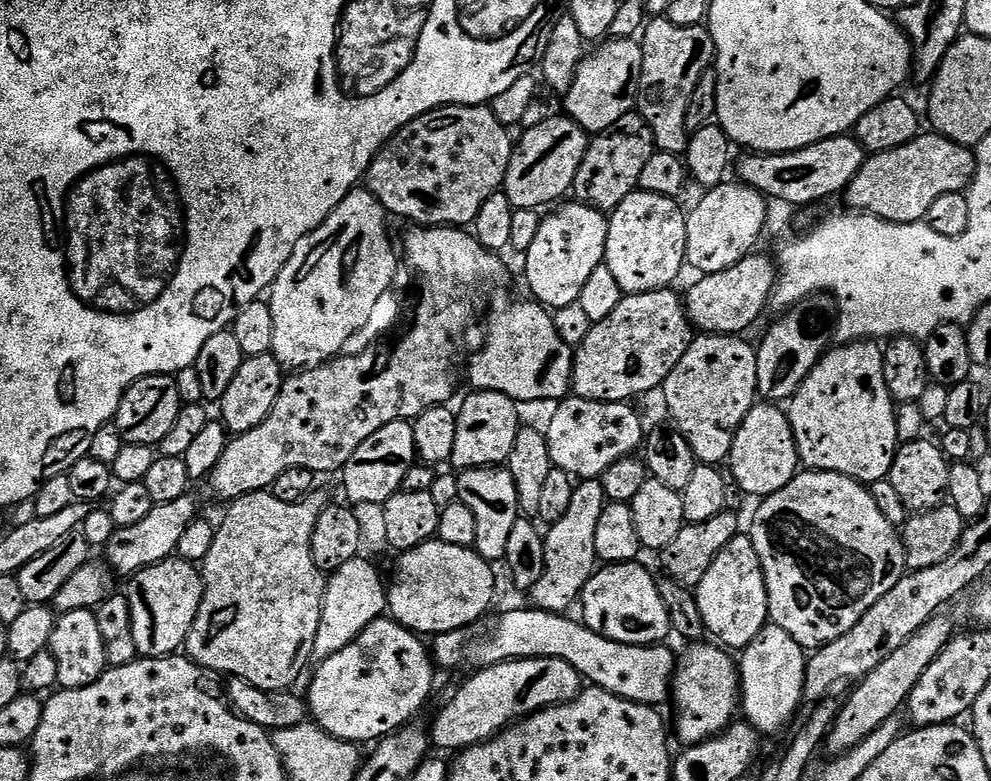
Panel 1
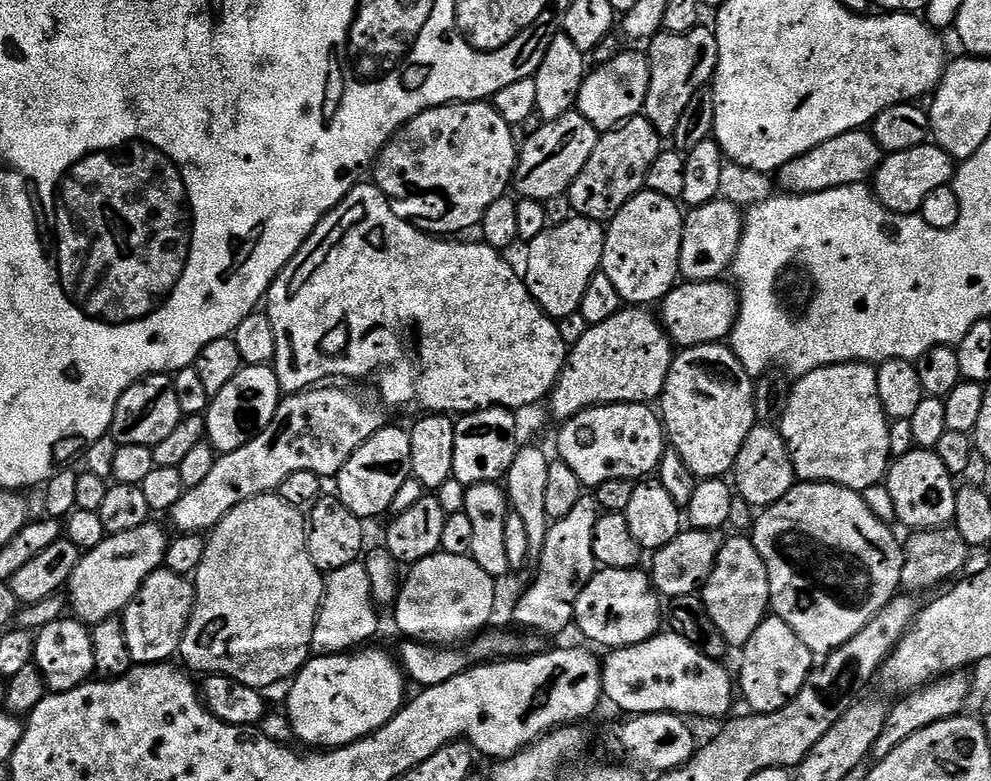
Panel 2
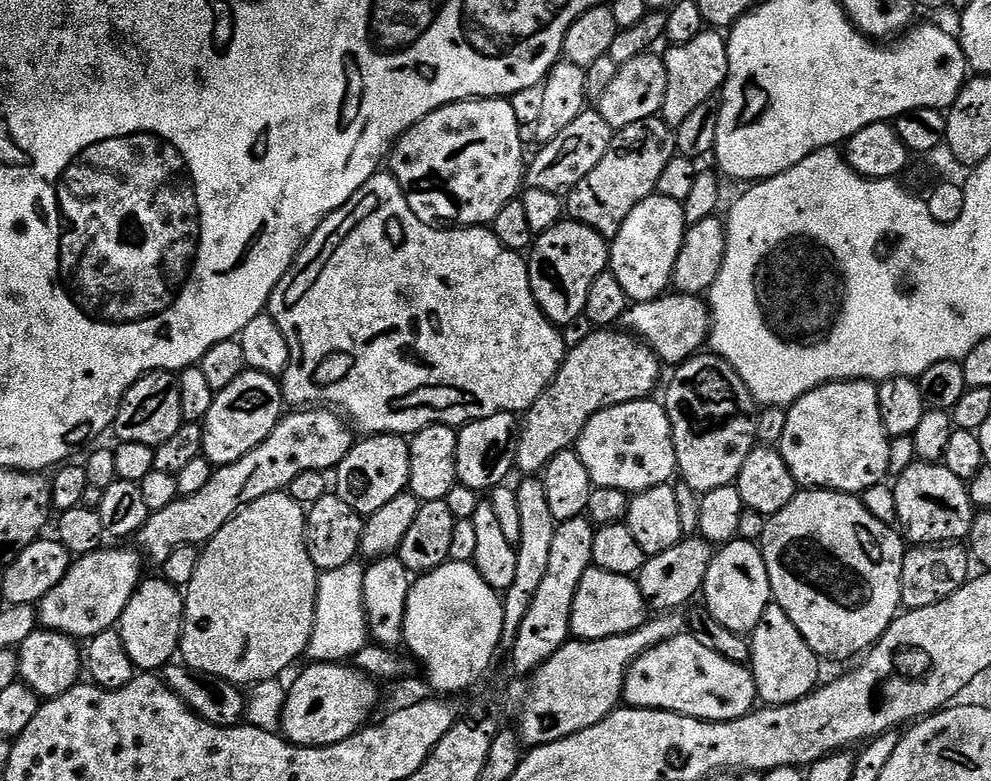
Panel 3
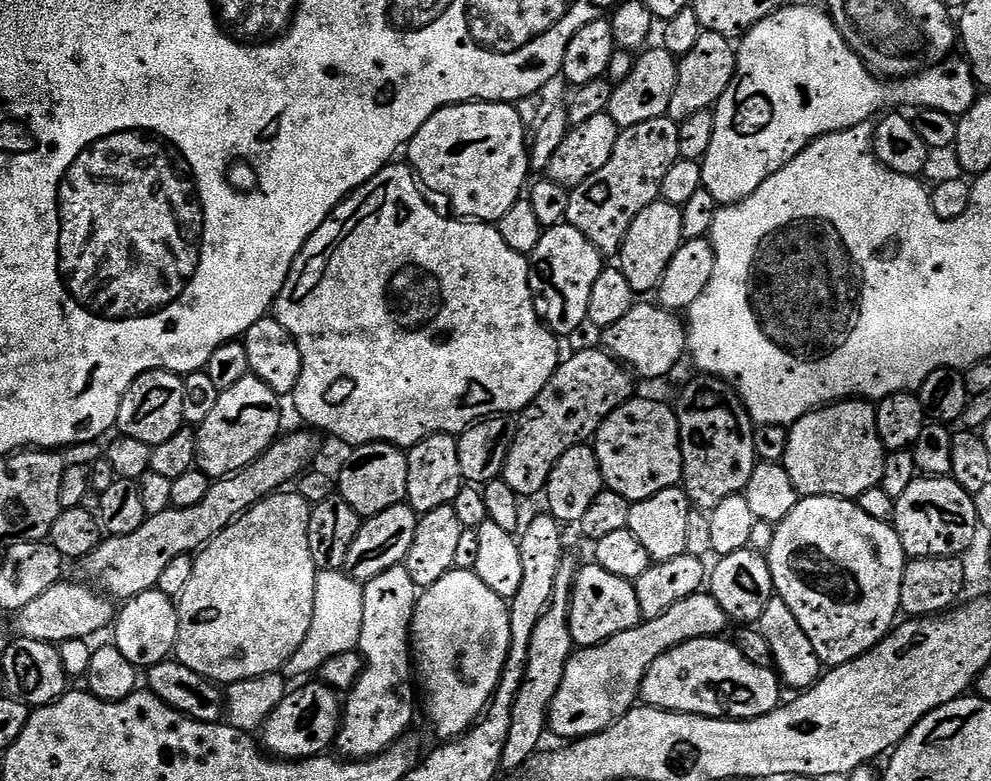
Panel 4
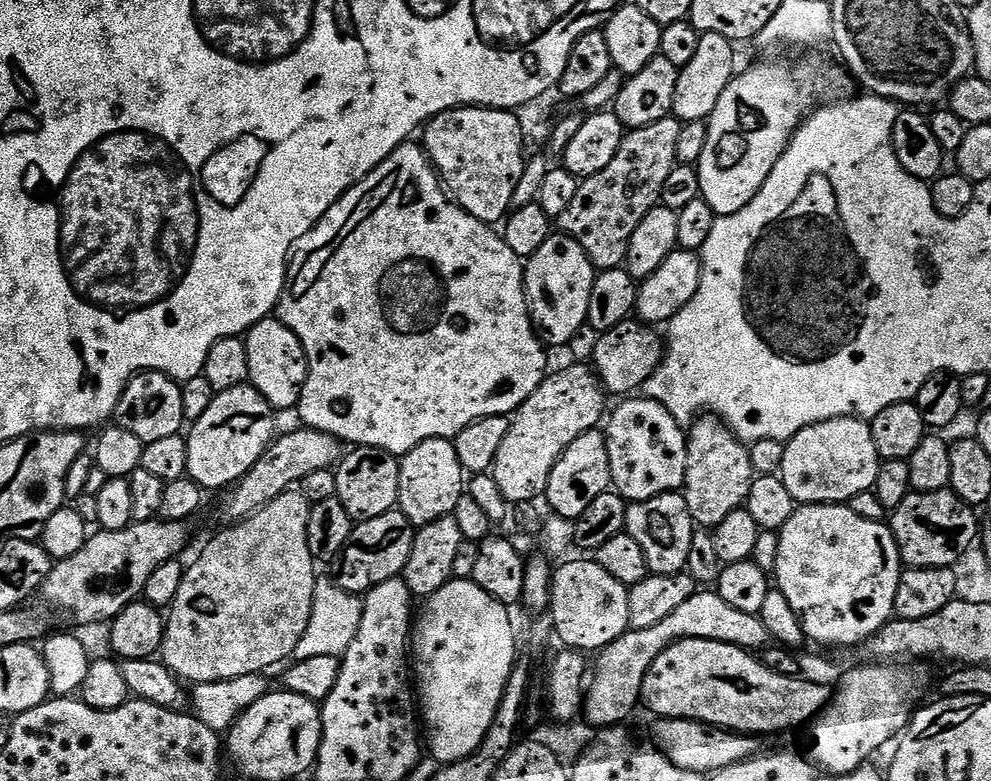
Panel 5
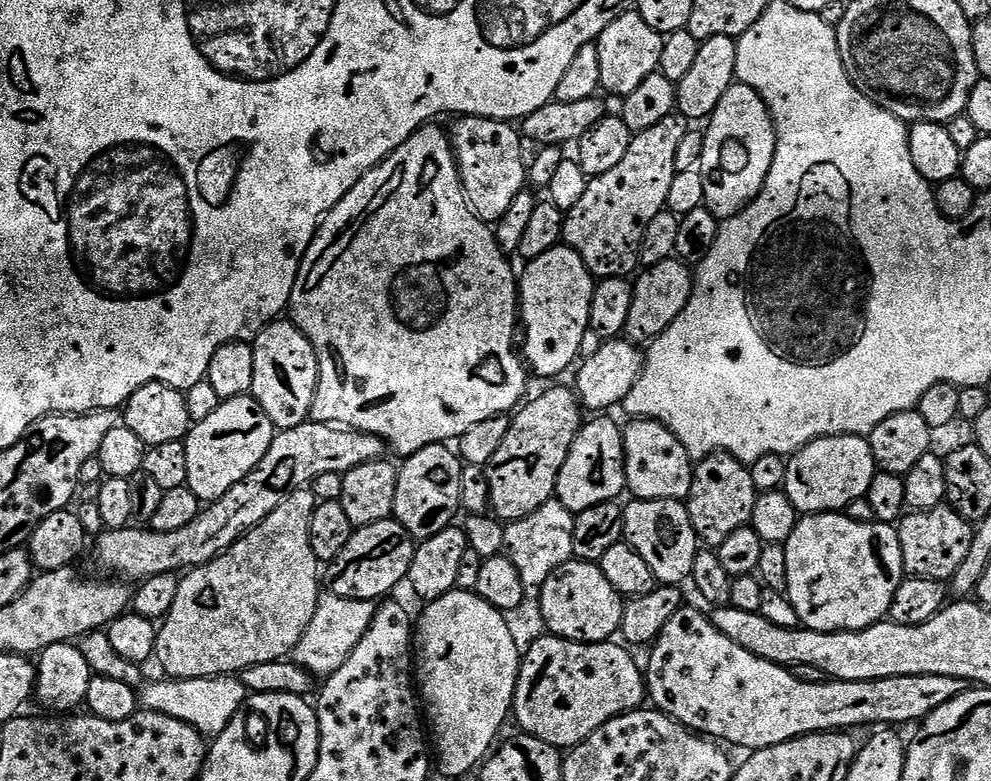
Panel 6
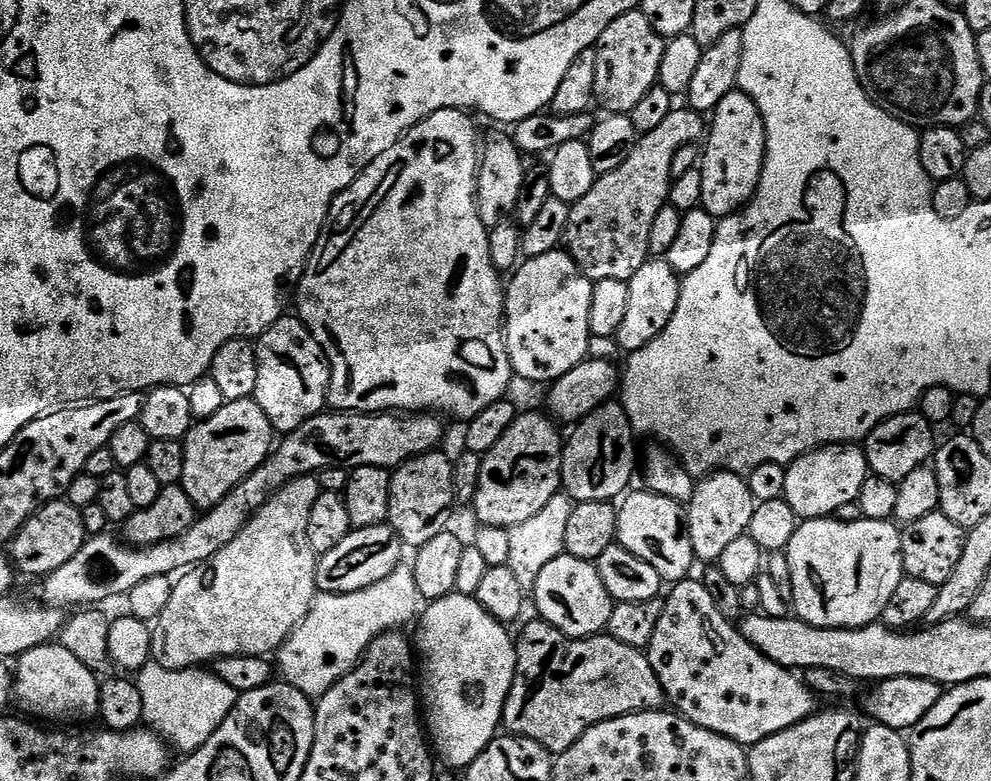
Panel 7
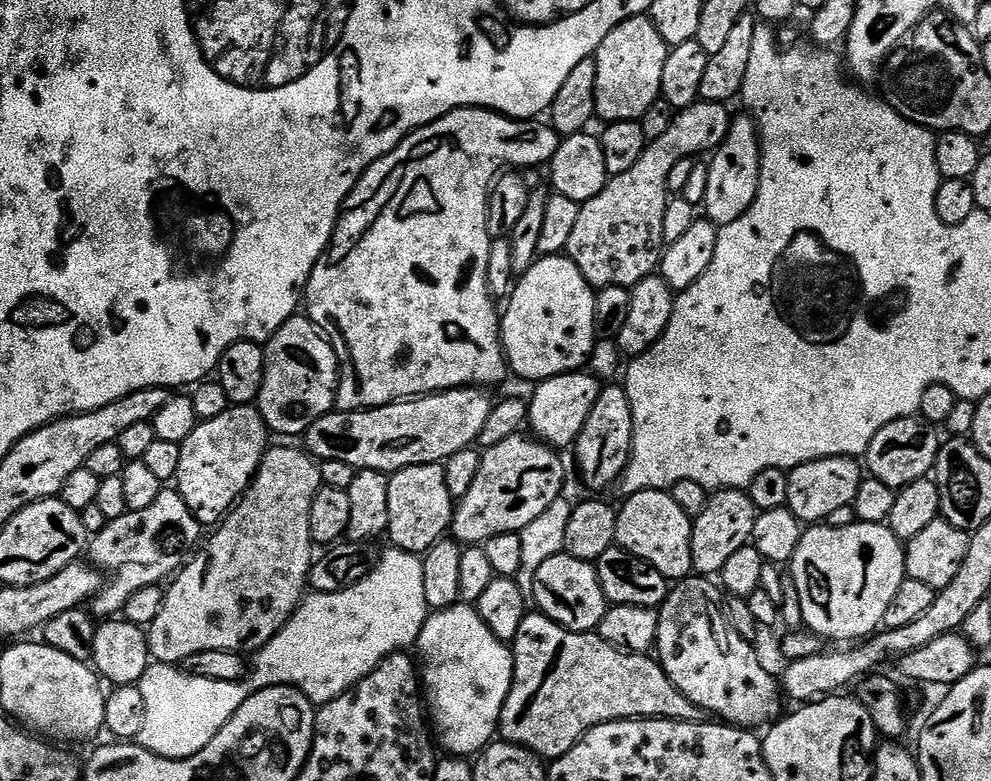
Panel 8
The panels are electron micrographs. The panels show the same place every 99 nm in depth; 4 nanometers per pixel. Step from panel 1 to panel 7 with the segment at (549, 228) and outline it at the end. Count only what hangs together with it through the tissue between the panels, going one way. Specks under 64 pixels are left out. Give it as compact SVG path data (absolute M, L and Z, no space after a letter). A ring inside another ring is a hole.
M557 250L541 256L529 256L511 273L506 284L504 298L504 341L508 347L508 357L513 373L532 384L551 385L553 380L570 374L574 366L589 359L588 343L594 337L590 330L590 298L593 281L582 274L582 270L568 255L567 251Z

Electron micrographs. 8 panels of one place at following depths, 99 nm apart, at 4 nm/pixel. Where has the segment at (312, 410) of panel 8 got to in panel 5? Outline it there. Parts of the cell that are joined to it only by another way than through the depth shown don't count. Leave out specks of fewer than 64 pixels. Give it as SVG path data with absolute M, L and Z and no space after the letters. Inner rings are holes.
M278 318L259 320L254 327L248 329L244 345L246 362L250 362L248 379L252 387L260 391L262 398L266 398L273 410L295 409L299 405L302 386L306 382L308 359L294 330L290 330Z

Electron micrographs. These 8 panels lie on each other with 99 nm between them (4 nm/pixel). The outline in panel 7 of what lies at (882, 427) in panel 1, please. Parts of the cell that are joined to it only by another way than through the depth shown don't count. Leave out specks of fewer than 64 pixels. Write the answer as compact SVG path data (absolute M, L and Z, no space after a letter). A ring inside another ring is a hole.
M855 443L825 444L787 465L784 500L801 521L832 518L842 506L859 501L862 482L869 474L863 447Z

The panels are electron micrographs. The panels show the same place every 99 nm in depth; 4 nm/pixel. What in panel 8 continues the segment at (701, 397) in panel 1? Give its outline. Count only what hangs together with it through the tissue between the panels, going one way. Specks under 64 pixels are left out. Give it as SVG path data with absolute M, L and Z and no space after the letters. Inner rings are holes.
M738 488L713 491L702 514L698 514L692 521L693 573L709 578L715 577L736 551L749 547L757 515L758 509L747 491Z

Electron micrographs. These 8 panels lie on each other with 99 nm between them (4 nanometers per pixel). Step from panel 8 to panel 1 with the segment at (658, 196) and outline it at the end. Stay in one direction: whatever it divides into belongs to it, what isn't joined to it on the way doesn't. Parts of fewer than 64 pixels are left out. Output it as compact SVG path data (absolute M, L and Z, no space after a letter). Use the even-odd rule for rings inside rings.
M639 111L627 112L622 118L618 118L618 122L614 122L614 126L591 137L586 158L582 158L582 166L578 166L578 174L572 183L575 199L602 213L613 213L627 195L639 189L642 169L646 166L646 162L650 162L650 158L656 151L658 149L654 142L654 134L650 134L648 123L641 118Z

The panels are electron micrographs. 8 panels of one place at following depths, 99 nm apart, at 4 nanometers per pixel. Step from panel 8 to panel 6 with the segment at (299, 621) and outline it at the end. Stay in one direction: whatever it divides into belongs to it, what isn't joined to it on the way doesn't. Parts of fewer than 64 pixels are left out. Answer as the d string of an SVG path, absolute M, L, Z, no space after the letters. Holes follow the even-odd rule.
M331 594L321 595L314 618L310 626L306 626L306 634L302 634L296 647L294 653L296 663L317 677L331 676L333 672L339 670L342 662L346 662L346 658L350 658L354 646L358 646L362 634L366 634L376 610L377 605L370 600L347 600ZM234 676L186 680L160 678L160 681L148 685L144 692L142 690L142 702L149 711L165 713L167 716L185 721L206 736L219 735L245 703L247 696L246 687Z

